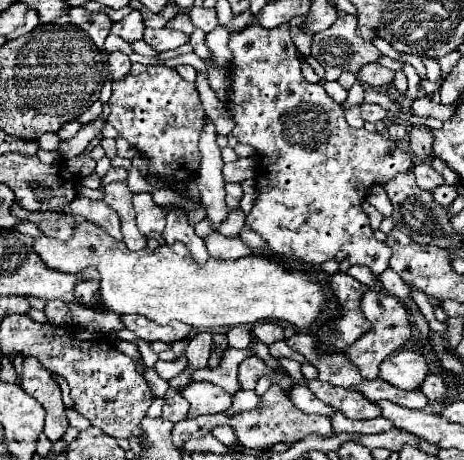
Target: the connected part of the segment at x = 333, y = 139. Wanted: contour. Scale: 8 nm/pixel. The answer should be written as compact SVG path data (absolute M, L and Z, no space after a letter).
M250 25L230 35L228 47L234 53L230 65L232 95L228 101L228 109L236 123L232 135L236 135L240 143L252 145L260 155L260 171L256 177L260 195L246 215L246 223L258 231L268 241L268 247L280 257L298 257L310 265L322 265L330 259L338 263L348 259L350 265L366 265L372 273L386 271L392 251L374 237L362 201L372 185L384 185L384 181L390 181L394 175L410 171L412 155L400 149L394 139L350 127L342 107L328 97L324 87L304 79L288 25L276 29Z

